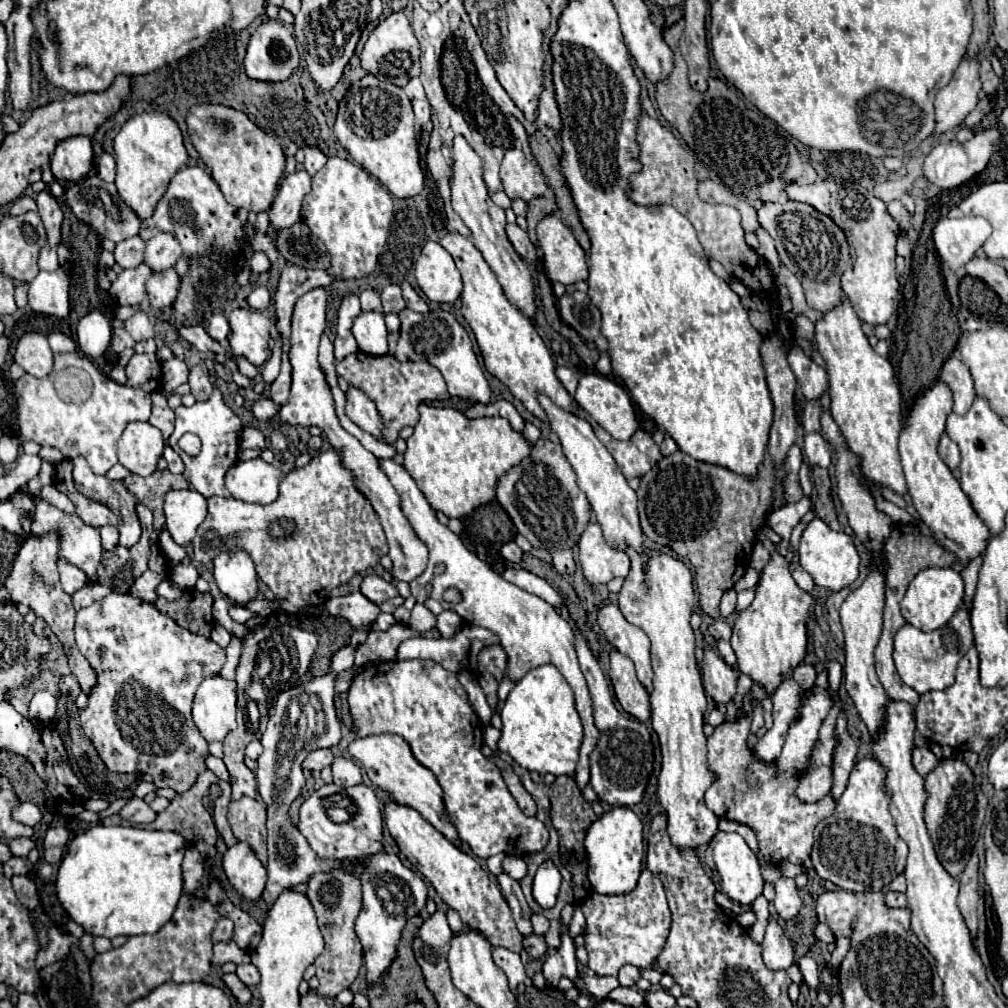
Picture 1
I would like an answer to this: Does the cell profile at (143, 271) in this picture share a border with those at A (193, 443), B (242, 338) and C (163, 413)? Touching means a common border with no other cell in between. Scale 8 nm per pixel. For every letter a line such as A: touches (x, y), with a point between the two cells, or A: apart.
A: apart
B: apart
C: apart

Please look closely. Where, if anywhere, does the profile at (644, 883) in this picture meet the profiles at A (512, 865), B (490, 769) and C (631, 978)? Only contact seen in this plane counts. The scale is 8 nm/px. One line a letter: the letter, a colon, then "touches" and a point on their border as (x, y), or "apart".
A: apart
B: apart
C: touches (625, 964)

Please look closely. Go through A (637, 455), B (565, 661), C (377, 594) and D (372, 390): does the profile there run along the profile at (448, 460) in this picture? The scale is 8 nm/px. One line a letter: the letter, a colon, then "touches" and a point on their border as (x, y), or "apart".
A: apart
B: touches (418, 487)
C: apart
D: touches (425, 403)

